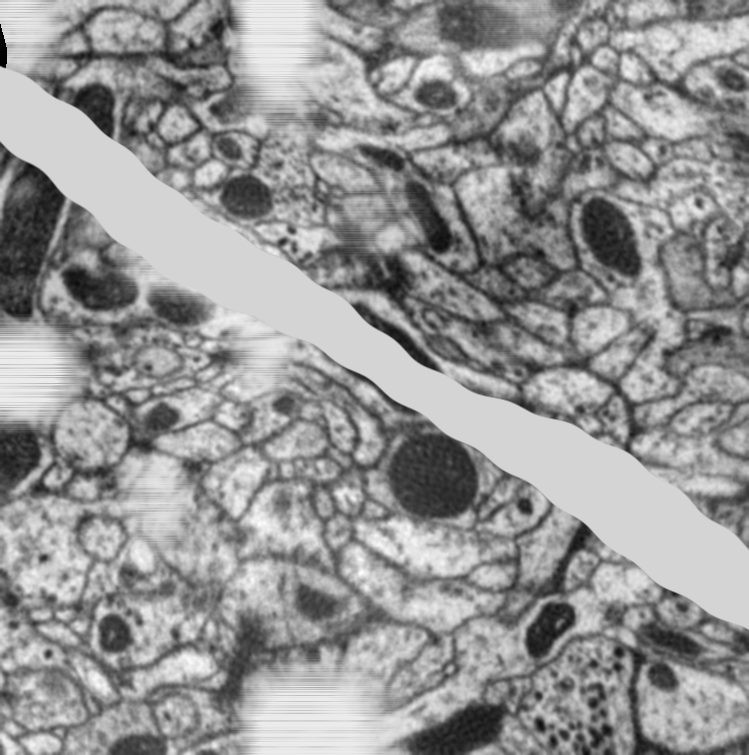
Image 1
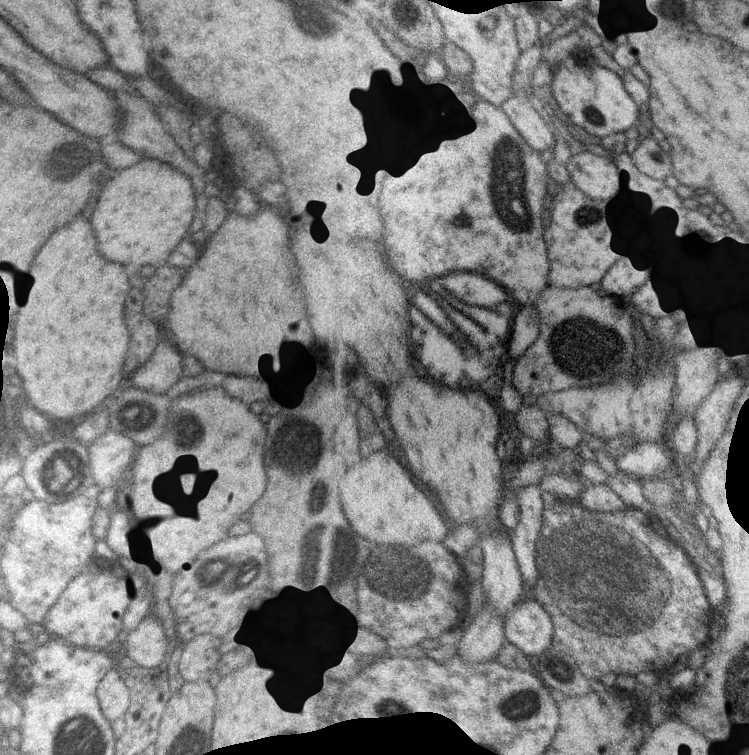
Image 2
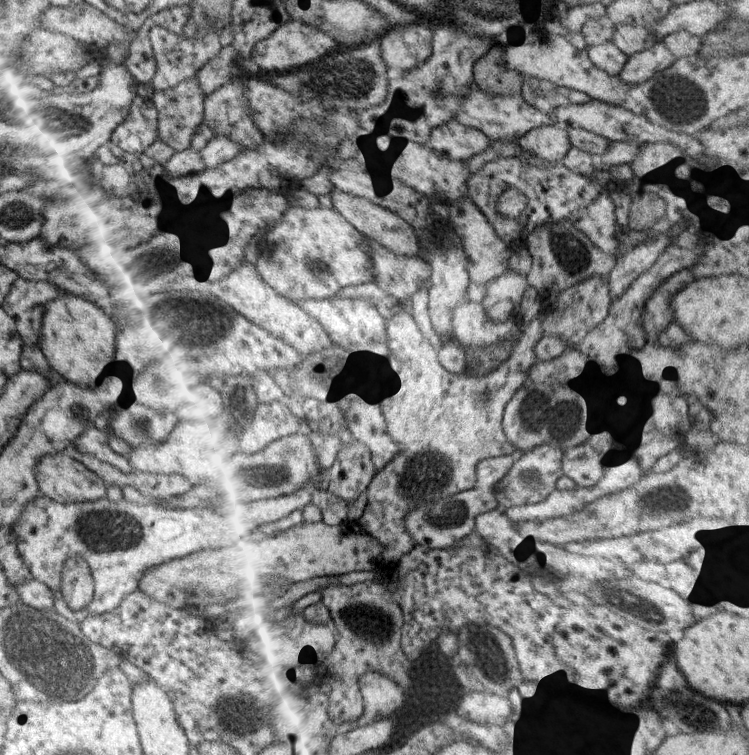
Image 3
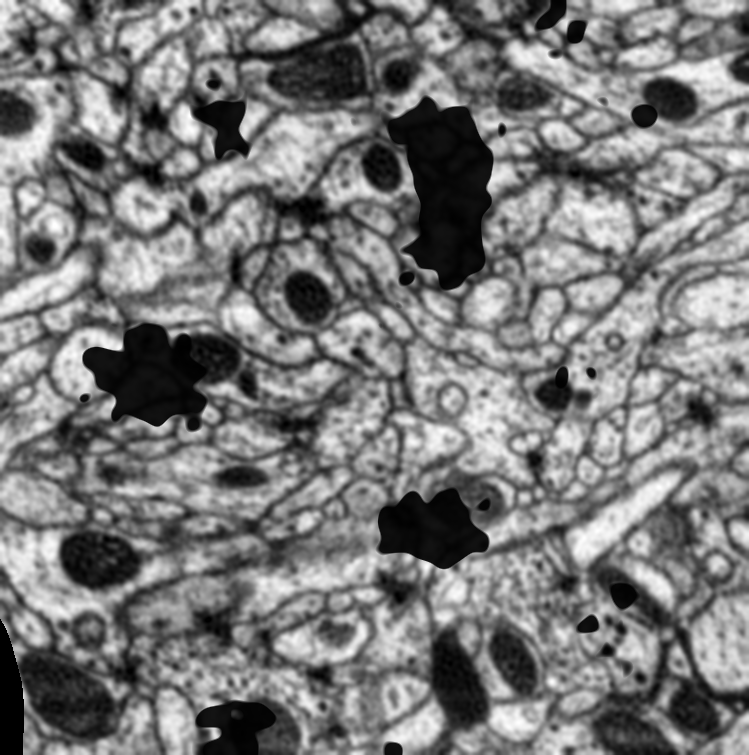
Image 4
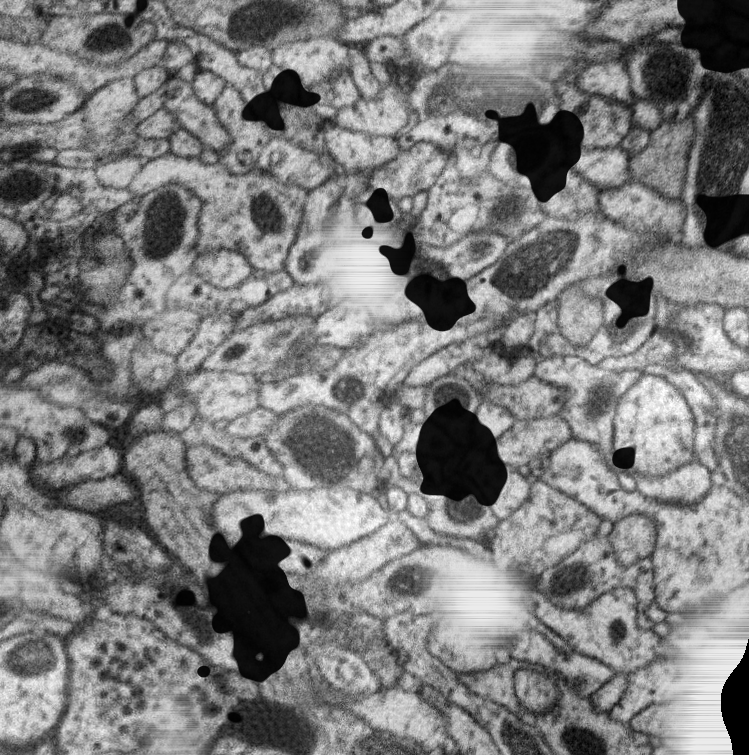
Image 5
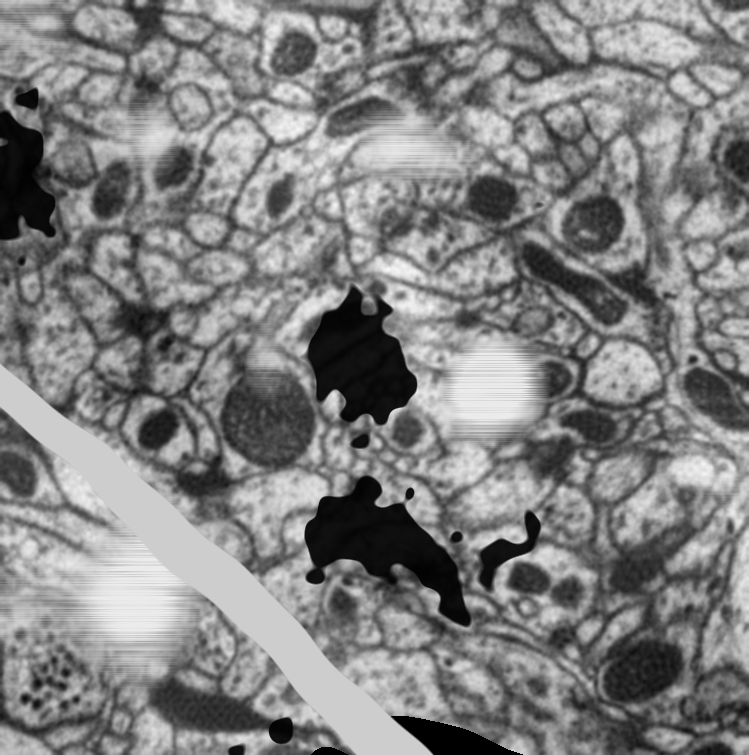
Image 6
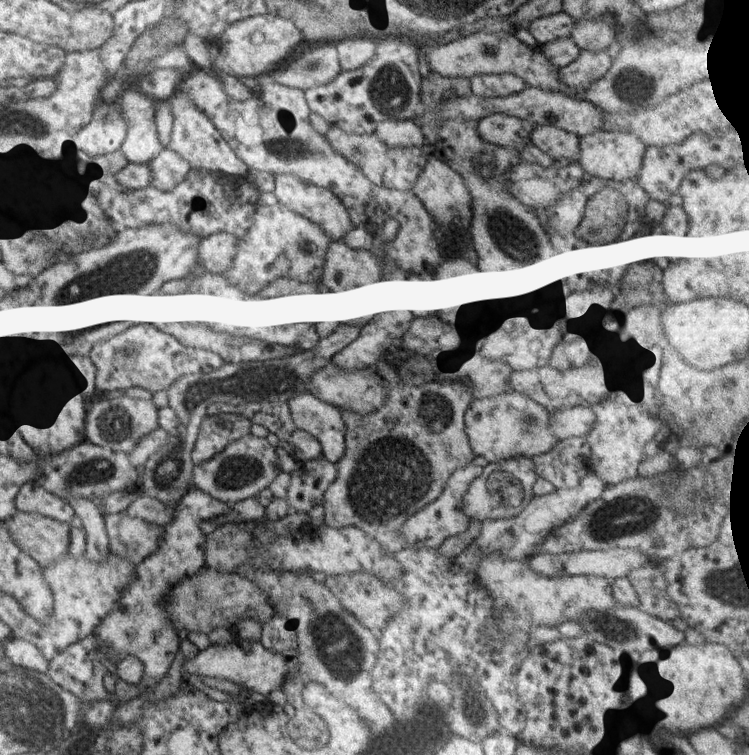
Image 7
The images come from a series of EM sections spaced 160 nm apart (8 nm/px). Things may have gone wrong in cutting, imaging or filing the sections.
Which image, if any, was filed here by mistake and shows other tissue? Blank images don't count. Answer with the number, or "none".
2

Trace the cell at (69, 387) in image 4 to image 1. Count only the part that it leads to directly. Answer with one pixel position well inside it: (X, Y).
(91, 438)

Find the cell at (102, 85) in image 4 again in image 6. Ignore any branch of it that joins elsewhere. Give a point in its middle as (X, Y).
(569, 123)

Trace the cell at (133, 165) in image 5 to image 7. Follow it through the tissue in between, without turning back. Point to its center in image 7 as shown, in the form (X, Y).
(557, 144)

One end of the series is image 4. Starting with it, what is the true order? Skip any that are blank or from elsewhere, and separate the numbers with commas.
4, 3, 7, 6, 1, 5

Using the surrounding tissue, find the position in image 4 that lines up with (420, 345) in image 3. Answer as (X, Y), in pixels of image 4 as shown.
(423, 345)

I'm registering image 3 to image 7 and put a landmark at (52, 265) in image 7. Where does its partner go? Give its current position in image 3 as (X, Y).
(85, 240)

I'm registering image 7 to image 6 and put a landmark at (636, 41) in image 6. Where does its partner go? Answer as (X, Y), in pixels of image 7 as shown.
(27, 59)

